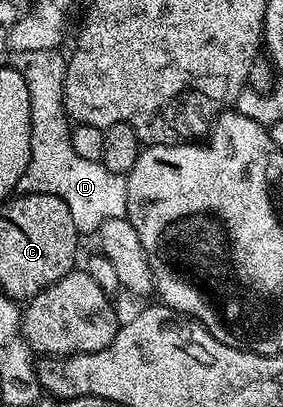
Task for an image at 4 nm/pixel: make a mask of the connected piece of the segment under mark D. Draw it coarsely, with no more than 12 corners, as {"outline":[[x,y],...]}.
{"outline":[[28,75],[30,163],[16,193],[58,195],[77,234],[116,218],[116,179],[72,142],[63,76]]}

